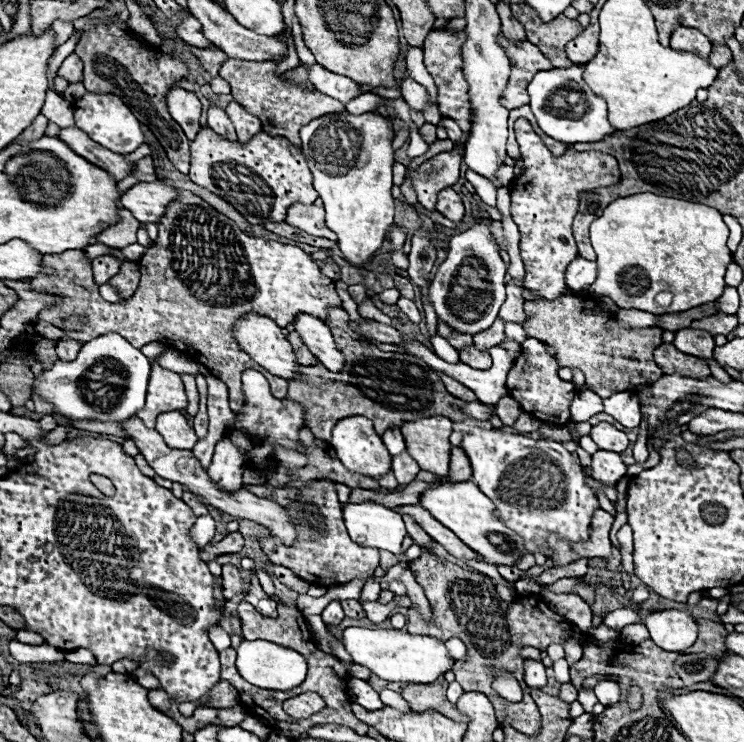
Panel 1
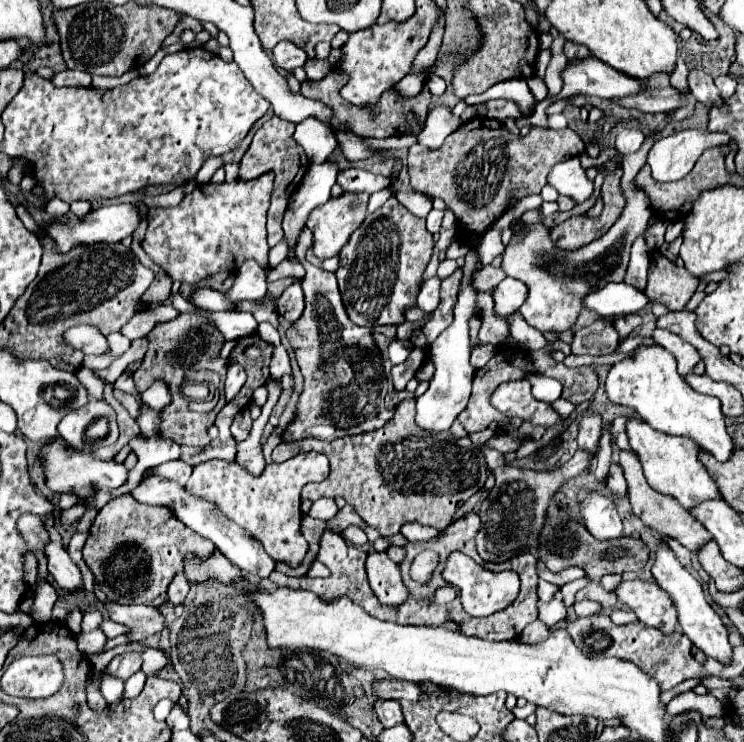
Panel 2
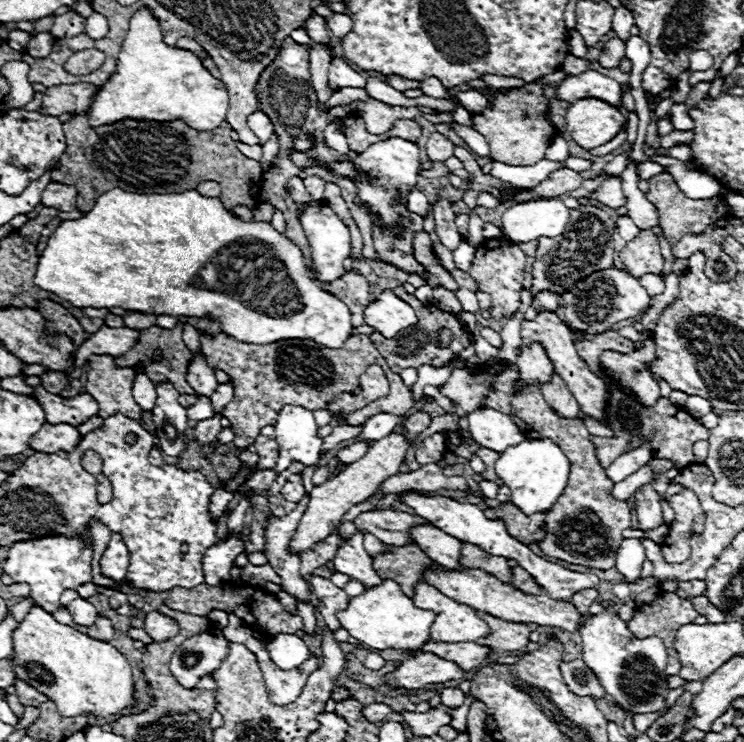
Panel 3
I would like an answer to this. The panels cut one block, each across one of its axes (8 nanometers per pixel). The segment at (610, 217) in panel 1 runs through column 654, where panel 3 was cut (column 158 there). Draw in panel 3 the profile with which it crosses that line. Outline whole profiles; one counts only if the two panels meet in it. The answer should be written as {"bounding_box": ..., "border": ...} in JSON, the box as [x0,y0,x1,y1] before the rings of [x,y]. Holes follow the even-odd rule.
{"bounding_box":[34,188,352,348],"border":[[[114,188],[106,194],[102,194],[98,198],[96,206],[86,216],[82,216],[78,220],[64,220],[54,230],[54,234],[48,238],[46,248],[42,250],[42,254],[38,258],[34,284],[38,288],[44,288],[44,290],[60,296],[62,300],[70,302],[76,308],[86,308],[86,306],[114,308],[114,306],[120,306],[124,310],[140,310],[140,312],[148,312],[148,314],[196,316],[196,318],[212,316],[220,322],[222,332],[226,332],[228,336],[232,336],[240,342],[248,342],[248,344],[272,344],[278,340],[298,338],[298,340],[314,340],[316,344],[322,344],[328,348],[340,348],[352,330],[348,306],[342,300],[338,300],[336,296],[332,296],[330,292],[322,290],[318,286],[318,282],[310,278],[304,254],[300,252],[300,248],[292,240],[288,240],[284,234],[280,234],[270,222],[242,222],[242,220],[238,220],[230,210],[226,210],[222,206],[220,198],[208,198],[196,190],[186,190],[180,194],[132,194],[132,192],[124,192],[120,188]],[[206,268],[214,270],[214,282],[206,282],[202,278],[202,270],[206,270]],[[152,298],[160,298],[156,306],[150,306]]]}

